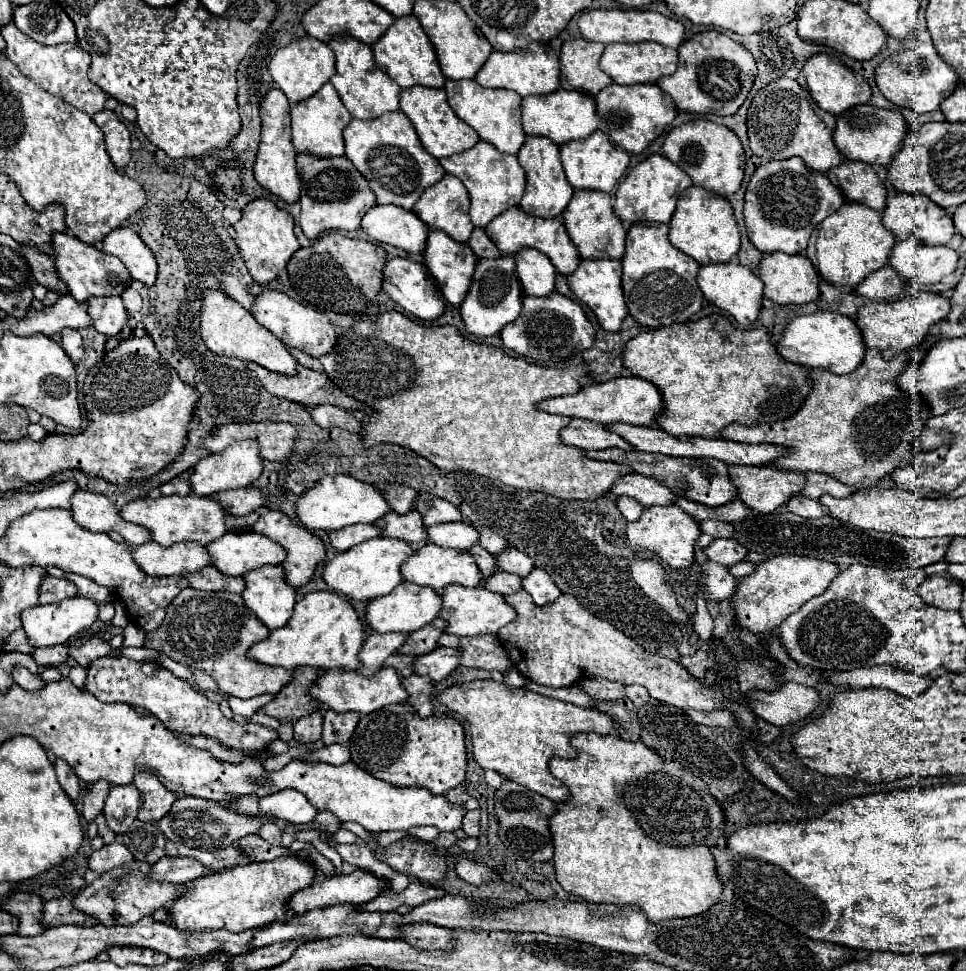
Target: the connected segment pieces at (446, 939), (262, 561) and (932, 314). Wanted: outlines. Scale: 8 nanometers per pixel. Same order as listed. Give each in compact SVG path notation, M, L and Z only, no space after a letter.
M406 924L400 926L400 936L402 940L406 940L410 946L418 948L418 950L450 950L450 936L452 932L442 928L442 926L434 926L434 924Z
M254 530L250 532L226 532L222 538L208 544L214 566L228 576L244 576L250 570L282 564L286 550Z
M916 292L912 296L906 296L902 300L892 302L868 302L858 310L856 324L864 334L864 342L868 348L878 348L884 358L892 358L894 354L914 348L922 344L922 340L928 336L930 326L946 318L950 312L950 298L934 292Z

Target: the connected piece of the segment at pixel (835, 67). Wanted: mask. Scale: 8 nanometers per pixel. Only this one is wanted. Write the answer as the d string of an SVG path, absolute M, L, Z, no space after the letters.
M814 54L806 66L802 68L800 76L798 76L798 84L802 88L806 88L810 92L810 96L814 98L814 102L830 112L830 114L842 114L844 110L852 108L852 106L858 106L858 104L866 104L872 96L872 90L868 86L868 82L862 78L862 74L856 74L852 72L850 68L846 68L844 64L836 62L830 54Z

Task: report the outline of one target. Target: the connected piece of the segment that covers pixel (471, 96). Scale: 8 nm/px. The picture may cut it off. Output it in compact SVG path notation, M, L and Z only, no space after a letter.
M448 80L444 84L444 90L448 92L448 104L456 112L460 120L464 120L468 126L472 126L480 140L494 144L504 154L518 154L518 150L524 144L524 130L520 122L520 104L522 96L518 96L512 90L498 90L498 88L484 88L478 86L476 80Z

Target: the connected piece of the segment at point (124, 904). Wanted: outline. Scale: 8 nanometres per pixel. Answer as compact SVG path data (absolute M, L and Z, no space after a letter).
M132 862L128 866L114 868L106 874L102 874L98 880L94 880L84 890L80 890L74 896L72 906L78 912L90 914L104 926L120 926L120 924L130 926L138 920L142 920L144 916L152 916L154 910L158 910L158 908L168 908L170 902L174 898L178 898L178 894L182 894L182 890L184 890L184 884L174 886L174 884L154 882L154 880L146 878L148 872L150 872L150 864L144 864L144 862Z

